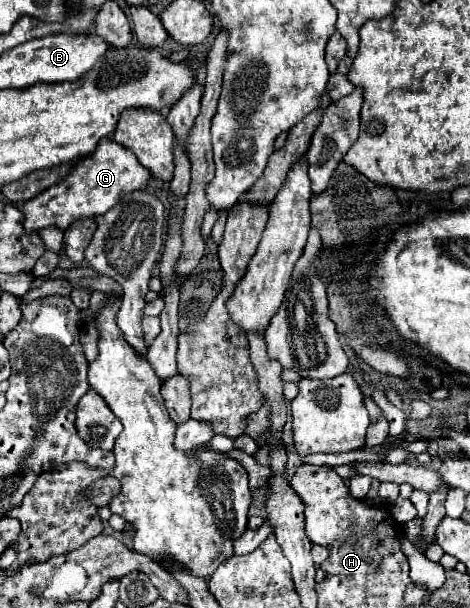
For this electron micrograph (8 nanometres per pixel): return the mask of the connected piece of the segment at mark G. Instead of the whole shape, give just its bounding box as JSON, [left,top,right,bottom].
[22,138,150,234]

